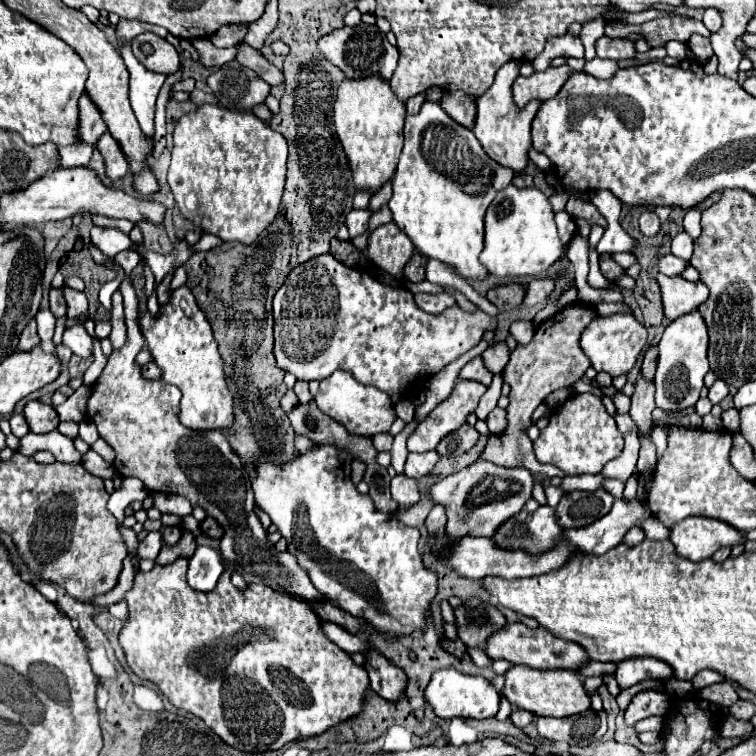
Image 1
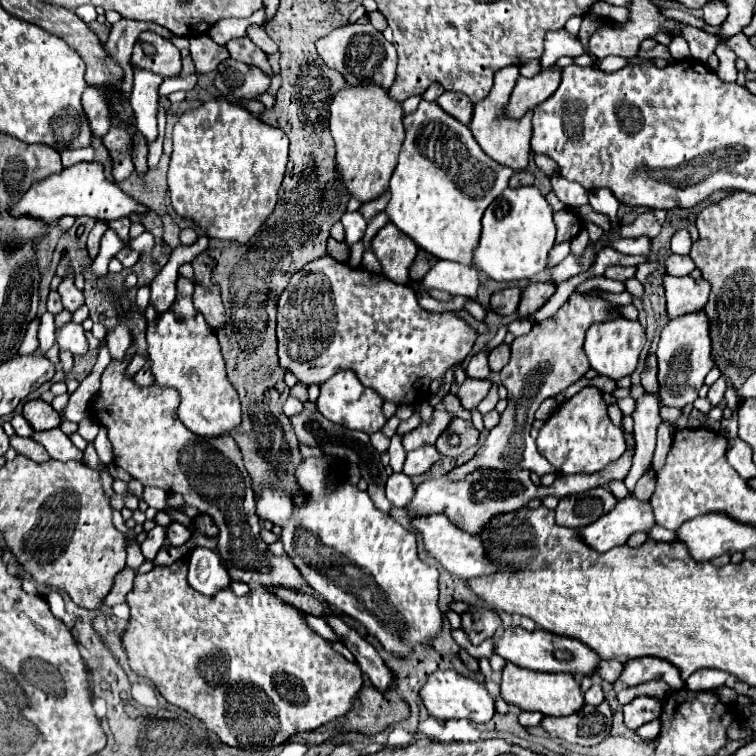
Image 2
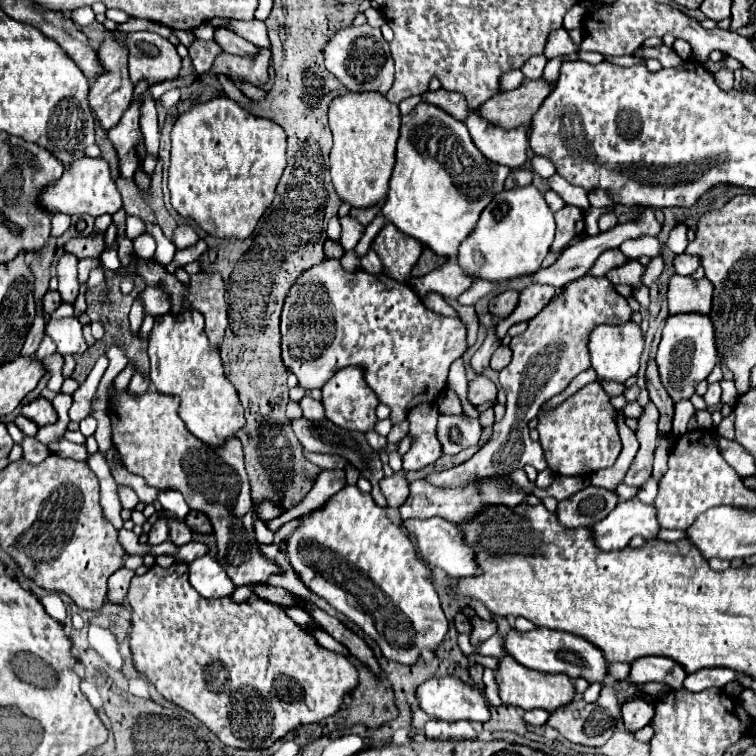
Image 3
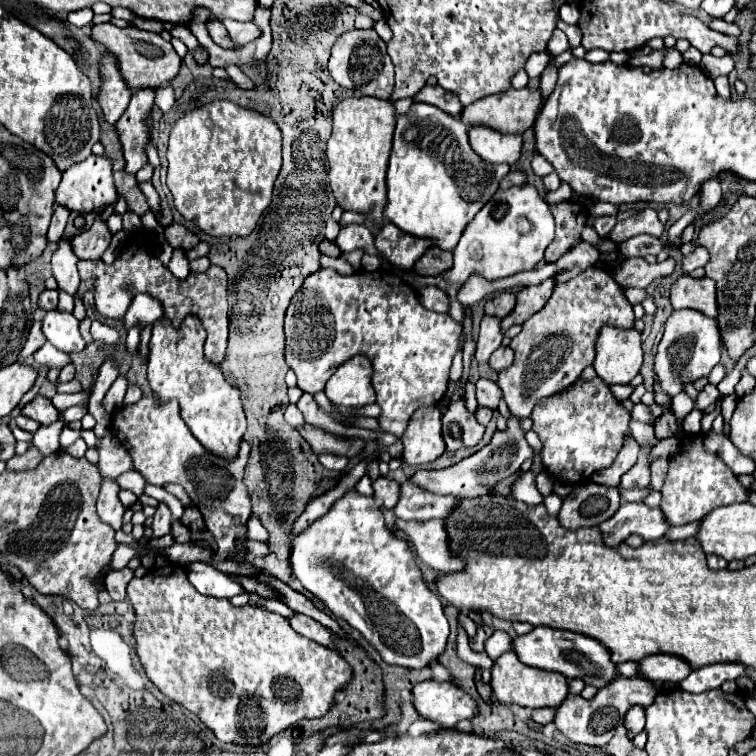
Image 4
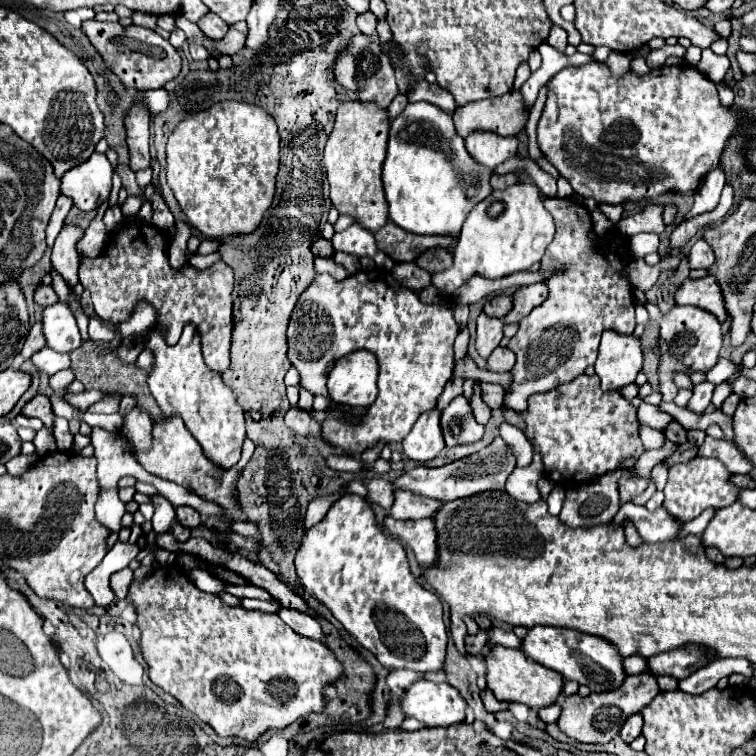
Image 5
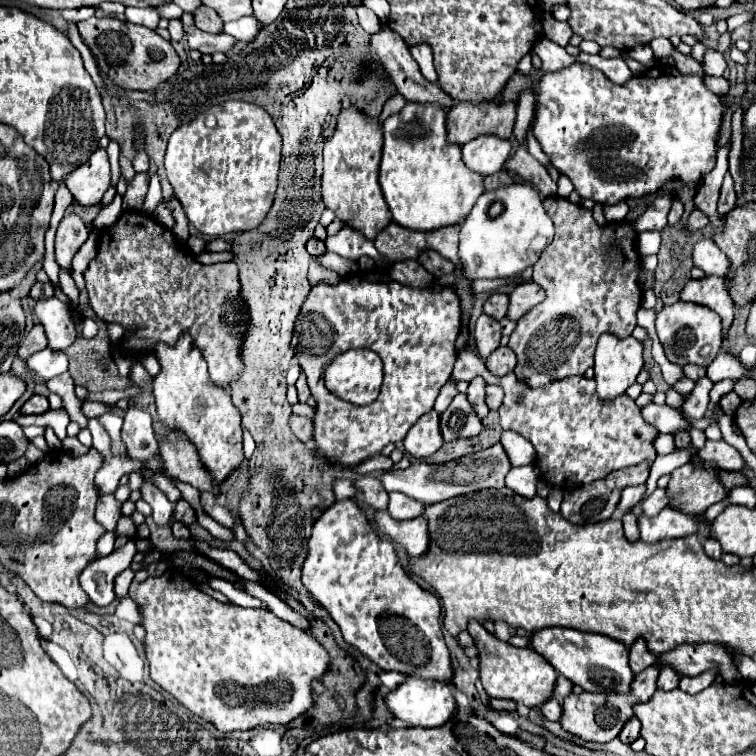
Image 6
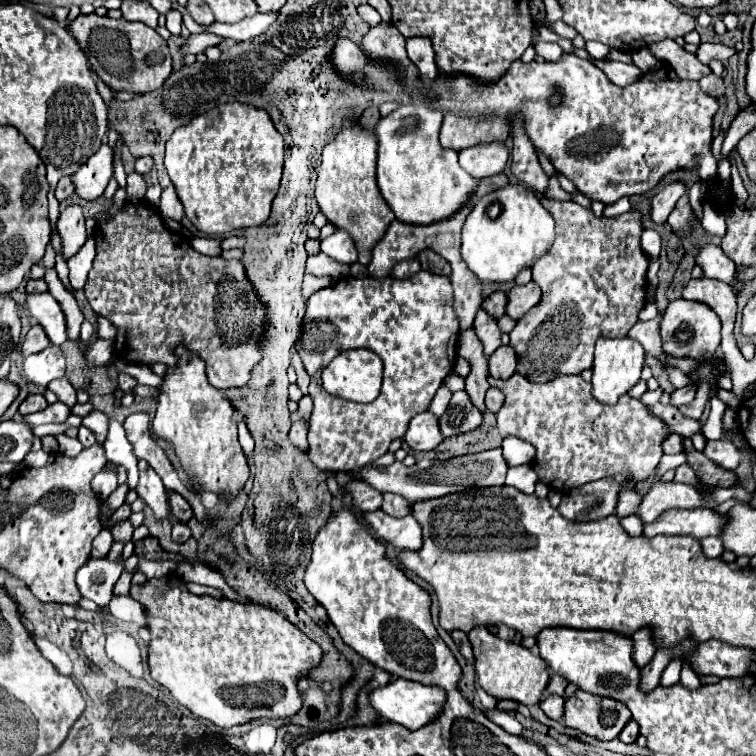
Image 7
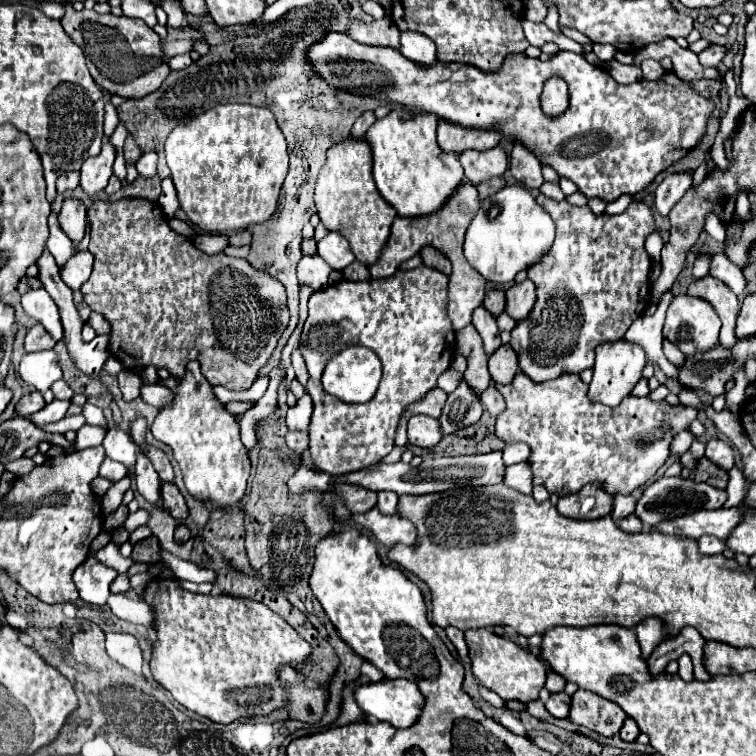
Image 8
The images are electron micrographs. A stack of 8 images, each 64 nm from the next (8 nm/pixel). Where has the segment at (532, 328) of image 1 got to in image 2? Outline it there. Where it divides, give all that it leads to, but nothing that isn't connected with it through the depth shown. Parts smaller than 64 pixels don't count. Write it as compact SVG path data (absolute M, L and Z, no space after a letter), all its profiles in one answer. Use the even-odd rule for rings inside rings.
M520 318L520 320L514 320L510 326L508 326L508 330L518 338L518 336L524 336L524 334L528 334L530 330L532 330L532 320L530 318Z

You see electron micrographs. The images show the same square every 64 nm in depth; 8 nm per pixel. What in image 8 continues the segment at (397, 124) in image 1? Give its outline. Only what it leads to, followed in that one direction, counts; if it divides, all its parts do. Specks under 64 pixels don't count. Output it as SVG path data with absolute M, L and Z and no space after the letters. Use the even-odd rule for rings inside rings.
M346 138L326 152L326 162L316 180L314 202L322 224L330 232L340 232L348 242L356 260L370 266L378 260L382 246L390 236L390 226L396 218L396 210L376 192L372 184L372 148L366 140Z

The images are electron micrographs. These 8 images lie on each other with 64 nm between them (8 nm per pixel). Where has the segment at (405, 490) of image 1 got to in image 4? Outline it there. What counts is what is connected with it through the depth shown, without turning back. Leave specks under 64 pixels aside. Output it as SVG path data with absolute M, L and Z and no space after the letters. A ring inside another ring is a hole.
M380 476L374 480L374 498L382 508L394 508L396 500L400 498L400 484L392 478Z

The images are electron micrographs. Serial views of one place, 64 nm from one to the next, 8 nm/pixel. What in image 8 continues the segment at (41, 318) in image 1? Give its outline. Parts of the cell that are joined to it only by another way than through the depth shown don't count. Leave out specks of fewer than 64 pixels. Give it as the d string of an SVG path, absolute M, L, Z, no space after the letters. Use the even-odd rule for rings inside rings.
M54 350L24 354L18 370L22 380L26 384L32 384L38 392L46 392L52 386L52 382L62 378L62 368L58 364L58 354Z

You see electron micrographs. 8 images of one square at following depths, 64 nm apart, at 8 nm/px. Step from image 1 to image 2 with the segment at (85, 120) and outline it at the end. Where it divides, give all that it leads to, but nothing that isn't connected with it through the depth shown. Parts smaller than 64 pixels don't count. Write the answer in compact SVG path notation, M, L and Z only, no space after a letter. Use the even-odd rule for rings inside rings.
M88 86L84 90L84 96L82 96L82 108L84 108L86 116L88 116L88 122L90 122L90 128L92 128L92 136L100 136L102 138L112 126L108 94L102 88Z

